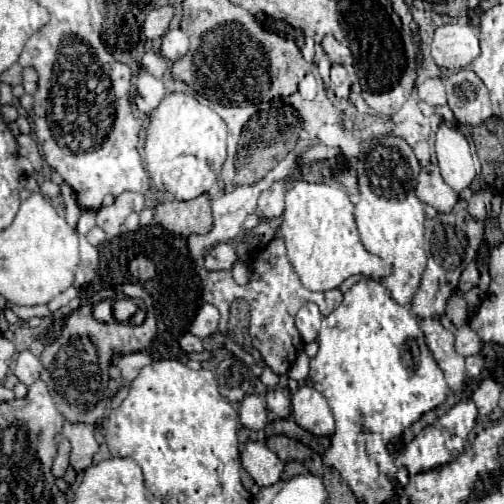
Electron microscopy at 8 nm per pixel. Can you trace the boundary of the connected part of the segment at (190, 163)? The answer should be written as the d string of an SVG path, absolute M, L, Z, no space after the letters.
M132 81L129 96L133 111L141 121L141 131L137 139L139 161L143 161L150 181L149 189L141 193L145 197L145 209L139 213L140 225L147 226L158 224L154 218L154 208L157 205L177 199L195 199L201 193L207 193L217 183L221 165L227 155L227 125L213 109L201 105L193 95L187 93L169 93L151 113L149 123L149 117L141 113L135 105L136 84Z

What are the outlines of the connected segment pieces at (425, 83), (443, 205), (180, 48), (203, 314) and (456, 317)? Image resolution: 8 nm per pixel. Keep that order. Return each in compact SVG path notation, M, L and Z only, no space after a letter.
M437 77L437 79L423 79L417 83L417 95L421 101L429 103L429 105L447 105L447 99L445 99L445 85L443 81Z
M435 163L423 167L415 193L421 203L435 207L439 213L449 213L459 201L459 195L441 179L439 167Z
M173 29L173 31L167 31L167 33L163 35L159 53L161 53L167 61L177 61L177 59L181 59L187 51L189 51L189 39L187 39L187 35L185 35L181 29Z
M205 303L199 309L199 313L197 313L197 317L195 317L195 321L193 321L189 331L195 337L203 339L203 337L209 337L209 335L213 335L217 331L217 323L219 323L219 309L215 305Z
M455 291L449 301L447 301L447 309L445 309L445 315L453 321L455 327L461 327L465 325L469 313L467 313L467 303L465 303L465 297L461 291Z

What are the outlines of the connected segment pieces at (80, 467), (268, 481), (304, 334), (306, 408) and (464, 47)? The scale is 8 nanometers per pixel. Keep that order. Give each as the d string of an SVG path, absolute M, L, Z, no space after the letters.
M65 423L61 433L71 443L71 467L79 473L93 465L93 455L99 449L99 443L93 437L93 425L73 425Z
M247 443L241 451L241 463L259 487L267 487L279 481L283 461L261 443Z
M305 303L299 309L299 313L295 317L295 325L297 325L297 329L301 333L301 339L305 343L311 343L311 341L317 339L321 319L323 319L323 315L319 313L319 307L315 303Z
M301 385L293 393L293 417L297 425L313 435L331 435L335 431L327 399L311 385Z
M449 23L435 29L431 57L443 69L455 71L467 67L479 55L479 39L471 25Z

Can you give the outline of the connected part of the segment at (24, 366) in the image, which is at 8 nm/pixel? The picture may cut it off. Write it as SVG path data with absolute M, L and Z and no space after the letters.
M21 351L17 355L17 361L15 361L15 367L13 367L13 373L17 375L17 379L21 383L25 383L27 387L33 385L37 379L39 379L39 373L41 373L41 361L39 357L35 357L33 353L29 351Z

